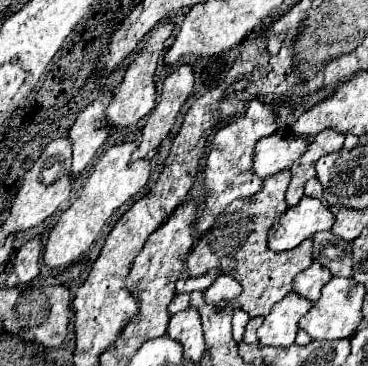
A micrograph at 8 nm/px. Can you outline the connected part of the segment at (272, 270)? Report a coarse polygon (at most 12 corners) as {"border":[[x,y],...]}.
{"border":[[291,172],[231,202],[187,258],[223,268],[237,302],[267,316],[313,262],[313,240],[275,254],[267,232],[287,210]]}

